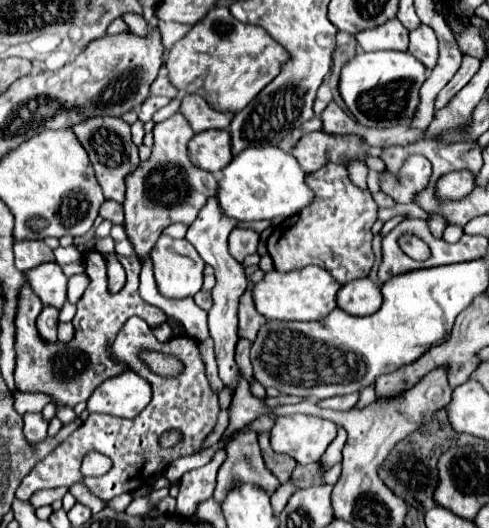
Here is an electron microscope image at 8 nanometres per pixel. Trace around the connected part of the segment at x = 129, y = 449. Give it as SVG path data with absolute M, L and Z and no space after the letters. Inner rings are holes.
M137 316L131 317L130 320L124 324L124 328L120 330L116 342L112 344L112 352L114 352L116 356L120 356L136 374L140 374L142 378L146 378L146 380L152 384L152 388L154 388L152 402L150 402L136 418L132 418L132 420L116 418L116 416L88 416L88 420L86 420L74 434L70 434L58 448L54 448L44 460L40 460L40 462L32 468L32 472L22 480L22 484L20 484L18 490L16 490L16 498L18 498L18 500L28 502L30 496L32 496L34 492L42 490L42 488L56 488L56 486L66 486L66 488L68 488L68 486L72 486L74 482L84 482L94 496L98 496L98 498L102 498L102 500L108 502L108 500L112 500L114 496L120 496L120 494L124 494L124 492L134 492L136 488L144 486L146 482L152 480L154 474L162 472L172 460L176 460L176 458L180 458L180 456L194 454L194 452L200 450L204 438L206 438L206 436L212 432L212 428L216 426L216 418L218 418L218 412L220 412L220 410L218 410L218 396L216 396L216 394L210 390L210 386L208 386L206 374L204 374L204 362L202 362L202 358L200 358L198 346L196 346L196 342L190 340L188 336L174 336L168 344L160 344L160 342L156 340L156 336L152 334L150 326L146 326L146 328L144 328L144 326L146 326L146 322L144 322L142 318ZM144 350L176 356L176 358L184 364L184 370L182 370L178 376L160 376L160 374L152 372L152 370L148 368L148 364L140 358L140 352L144 352ZM168 430L178 430L180 436L182 436L182 440L180 440L180 444L176 444L176 446L172 446L172 448L162 448L162 446L160 446L160 436L162 436L164 432L168 432ZM88 452L100 452L100 454L108 456L108 458L112 460L110 472L104 474L104 476L98 476L98 478L84 478L84 476L80 474L80 464L82 464L82 458L84 458Z

